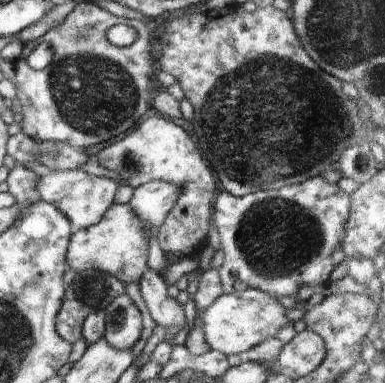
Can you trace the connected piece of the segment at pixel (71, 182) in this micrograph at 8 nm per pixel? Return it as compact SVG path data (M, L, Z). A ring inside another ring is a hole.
M81 170L51 172L37 178L39 180L35 186L40 198L49 204L55 204L67 216L73 233L98 224L105 216L105 212L114 204L117 189L120 187L120 183L109 178L92 176Z

